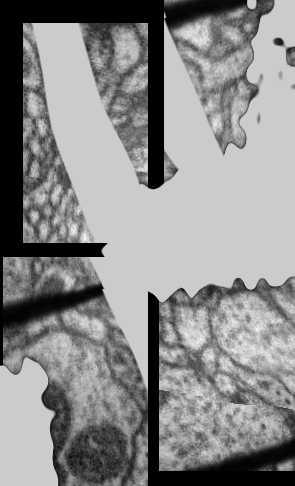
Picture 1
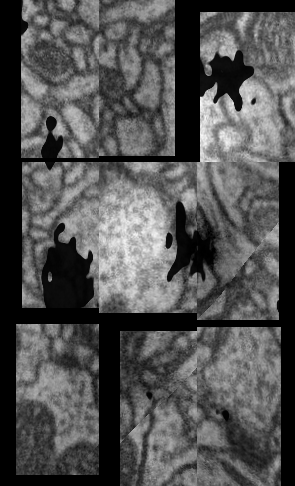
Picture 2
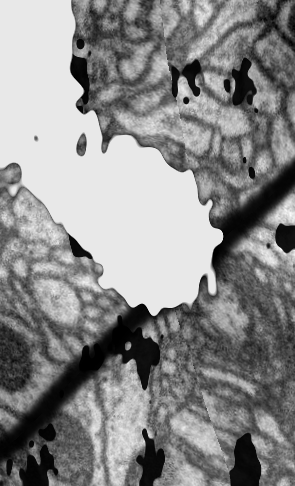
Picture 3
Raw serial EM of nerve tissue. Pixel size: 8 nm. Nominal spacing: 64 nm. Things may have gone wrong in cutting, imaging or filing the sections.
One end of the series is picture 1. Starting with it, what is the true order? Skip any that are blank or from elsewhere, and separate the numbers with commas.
1, 2, 3

